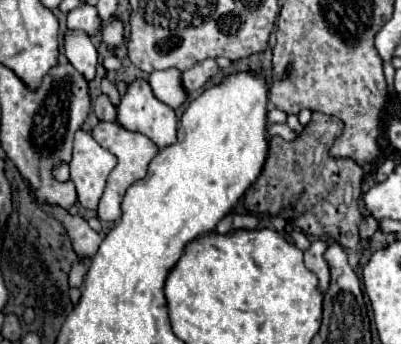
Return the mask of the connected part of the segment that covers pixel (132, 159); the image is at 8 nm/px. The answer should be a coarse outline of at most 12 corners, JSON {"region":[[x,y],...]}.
{"region":[[119,123],[91,135],[117,157],[99,201],[99,219],[117,221],[127,187],[147,175],[159,147]]}

